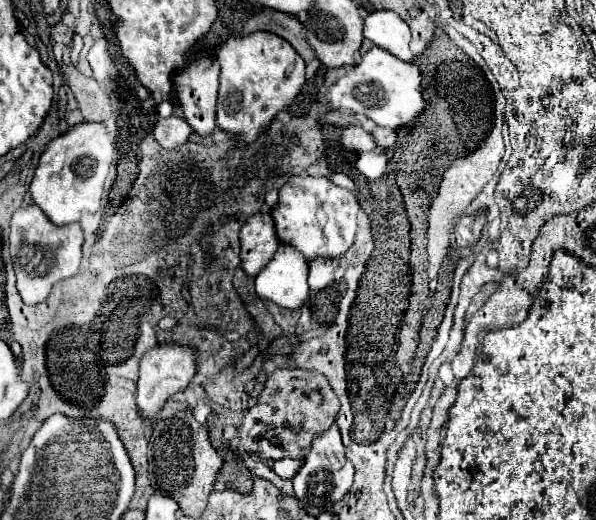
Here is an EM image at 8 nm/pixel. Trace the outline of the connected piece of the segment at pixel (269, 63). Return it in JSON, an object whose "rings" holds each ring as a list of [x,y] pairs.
{"rings":[[[266,31],[228,39],[218,51],[218,61],[222,69],[216,125],[226,133],[234,133],[240,145],[256,141],[272,125],[276,113],[296,99],[306,81],[304,59],[286,39]]]}

